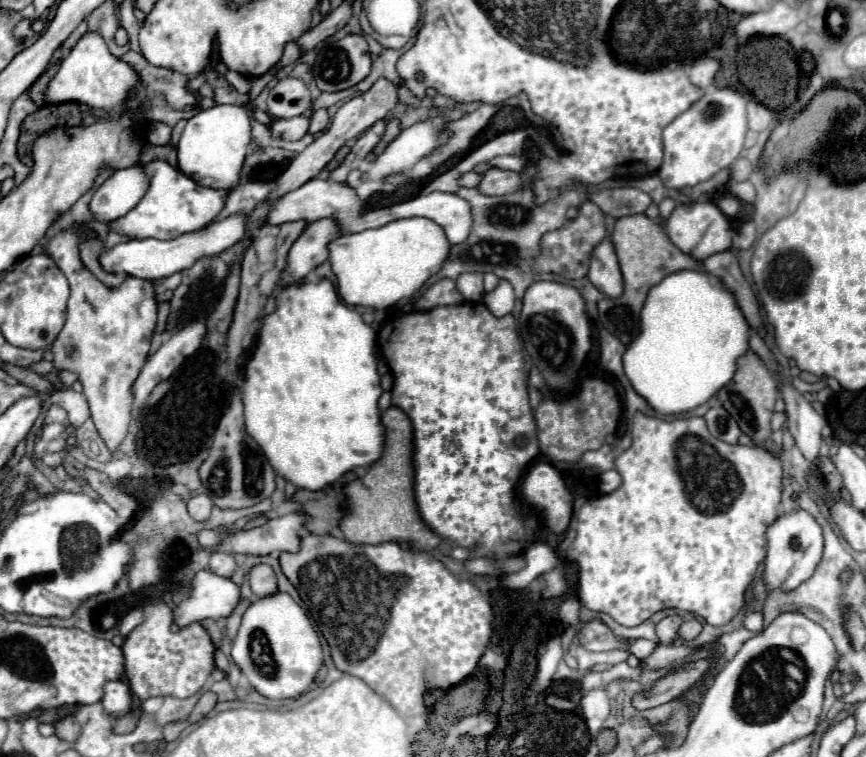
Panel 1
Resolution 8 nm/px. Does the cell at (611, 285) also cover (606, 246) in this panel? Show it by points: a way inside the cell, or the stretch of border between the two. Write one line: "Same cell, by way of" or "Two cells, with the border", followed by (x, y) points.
Same cell, by way of (611, 266)

